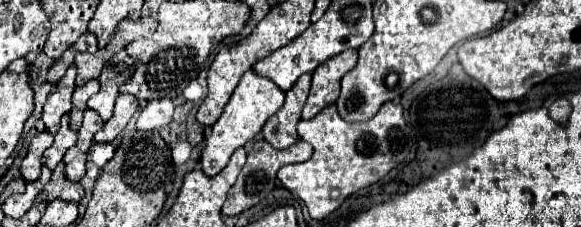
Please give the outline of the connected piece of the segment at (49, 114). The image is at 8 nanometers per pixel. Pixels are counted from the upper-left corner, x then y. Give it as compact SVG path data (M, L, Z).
M71 65L67 69L67 73L63 75L63 79L55 85L55 91L49 95L45 107L43 107L43 123L47 125L49 133L57 133L59 131L59 119L71 111L73 103L71 103L71 95L75 89L75 67Z

